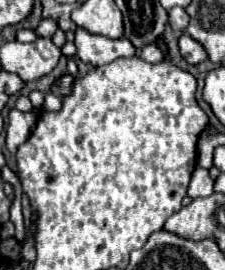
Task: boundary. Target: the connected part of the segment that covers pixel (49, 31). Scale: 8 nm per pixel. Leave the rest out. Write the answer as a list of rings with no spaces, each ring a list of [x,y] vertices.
[[[45,18],[45,20],[43,20],[39,26],[37,26],[37,30],[35,30],[35,32],[37,32],[39,36],[51,38],[51,36],[55,34],[55,30],[57,30],[57,28],[59,28],[59,26],[57,26],[57,22],[55,22],[55,20],[51,20],[51,18]]]

